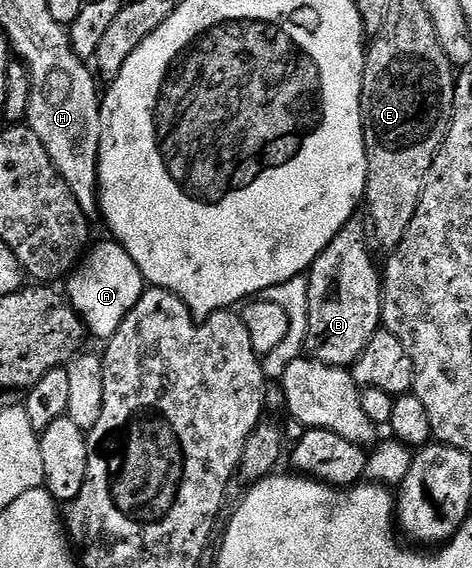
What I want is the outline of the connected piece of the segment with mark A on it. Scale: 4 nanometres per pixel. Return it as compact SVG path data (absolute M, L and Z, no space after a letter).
M114 240L106 241L95 250L93 248L80 261L65 284L66 297L78 312L84 327L90 335L92 333L103 342L116 334L121 321L129 314L133 305L137 304L137 300L147 288L146 279L123 246Z

